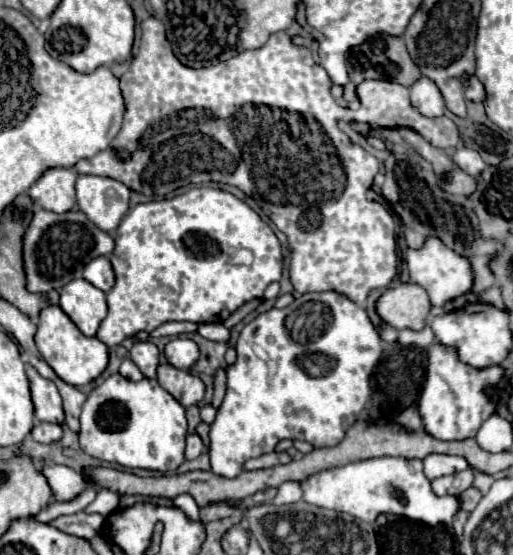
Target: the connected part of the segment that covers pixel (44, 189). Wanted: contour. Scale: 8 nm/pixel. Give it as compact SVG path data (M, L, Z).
M52 168L42 174L42 178L28 190L28 196L44 210L50 212L68 212L76 204L74 182L78 174L70 168Z

